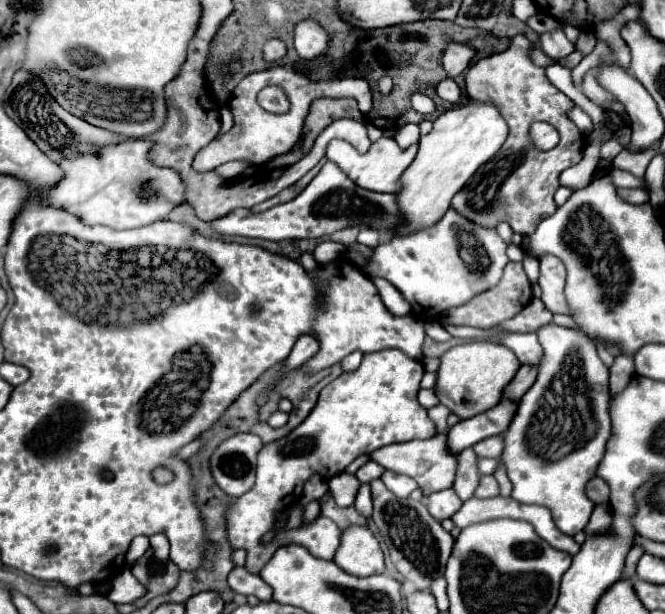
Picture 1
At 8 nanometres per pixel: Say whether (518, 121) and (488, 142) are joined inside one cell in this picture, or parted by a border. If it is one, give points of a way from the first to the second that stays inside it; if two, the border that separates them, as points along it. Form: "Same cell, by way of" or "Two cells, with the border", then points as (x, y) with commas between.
Two cells, with the border (461, 190), (475, 175), (475, 172), (483, 164), (491, 160), (503, 147), (509, 135), (507, 121), (496, 103), (467, 98)

